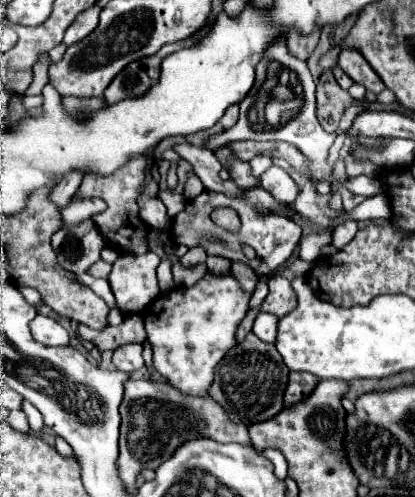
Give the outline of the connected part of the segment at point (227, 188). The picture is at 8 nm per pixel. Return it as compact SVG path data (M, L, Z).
M176 145L174 151L178 151L188 163L192 163L194 173L202 179L206 189L222 191L226 195L240 195L242 193L236 185L222 185L222 179L218 177L218 171L222 169L222 165L210 149L198 149L192 145Z

